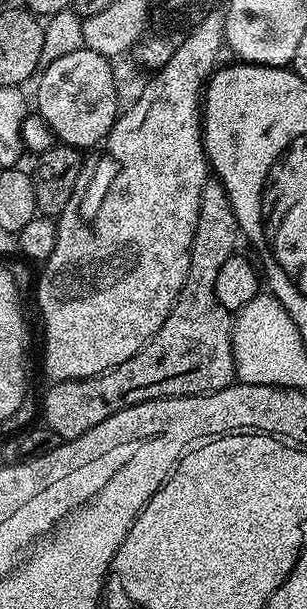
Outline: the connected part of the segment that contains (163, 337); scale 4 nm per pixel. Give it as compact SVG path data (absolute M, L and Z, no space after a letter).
M208 177L206 184L201 188L199 223L191 245L191 263L187 282L181 288L165 324L161 324L159 331L144 344L141 352L125 360L125 364L121 364L117 369L107 370L92 378L51 384L47 395L43 398L43 414L47 417L44 418L46 425L50 426L53 432L60 434L63 439L70 440L89 432L89 428L113 416L113 412L121 412L121 408L136 406L154 398L184 398L190 394L212 394L215 390L232 385L237 378L231 339L233 314L225 308L225 304L221 304L221 300L217 300L215 285L217 272L221 272L221 264L225 264L225 260L232 258L240 249L239 242L241 243L239 221L233 212L229 196L218 178Z

